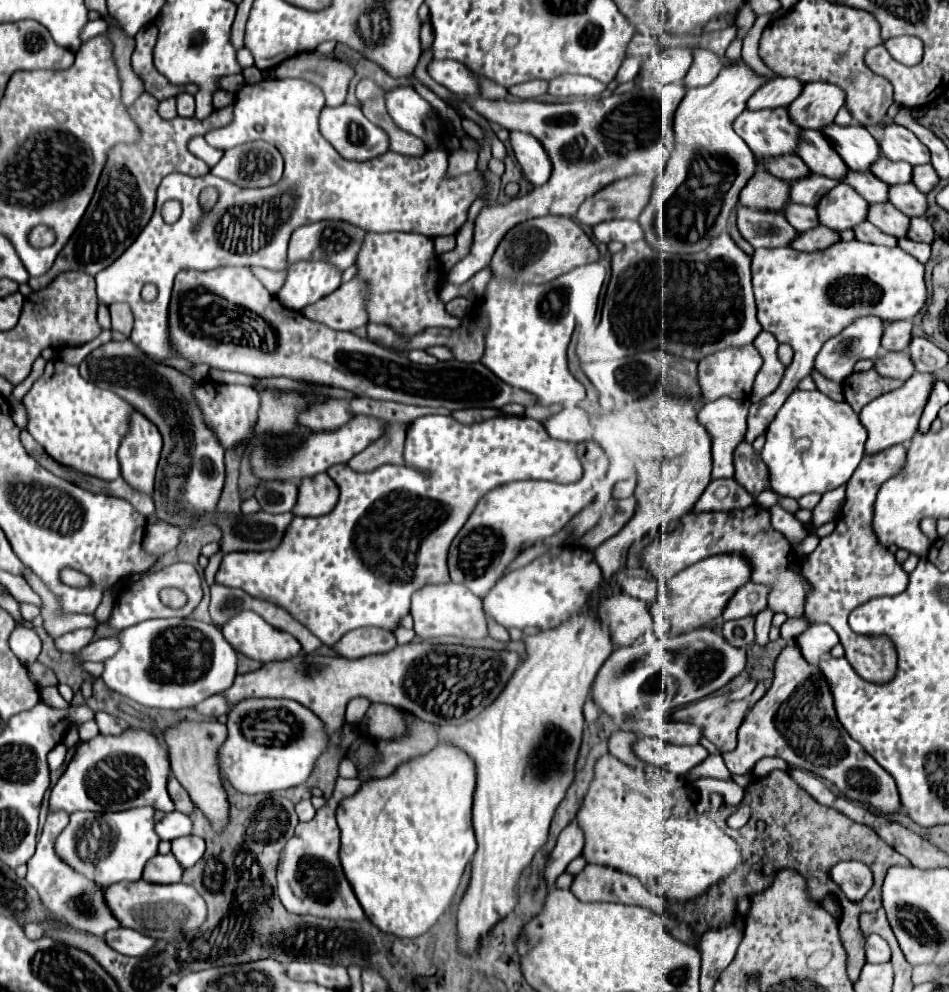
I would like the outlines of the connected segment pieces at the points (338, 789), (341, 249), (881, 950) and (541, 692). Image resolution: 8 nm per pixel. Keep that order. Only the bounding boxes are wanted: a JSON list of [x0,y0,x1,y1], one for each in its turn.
[[278,779,364,919],[288,221,364,271],[864,935,890,963],[440,611,614,953]]

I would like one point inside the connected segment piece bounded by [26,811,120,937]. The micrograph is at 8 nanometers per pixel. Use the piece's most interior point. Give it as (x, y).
(79, 902)

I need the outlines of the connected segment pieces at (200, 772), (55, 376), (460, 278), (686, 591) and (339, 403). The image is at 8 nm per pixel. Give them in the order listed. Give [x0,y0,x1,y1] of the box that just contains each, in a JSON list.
[[164,721,228,829],[24,359,132,481],[448,85,686,283],[650,557,748,633],[210,397,582,653]]

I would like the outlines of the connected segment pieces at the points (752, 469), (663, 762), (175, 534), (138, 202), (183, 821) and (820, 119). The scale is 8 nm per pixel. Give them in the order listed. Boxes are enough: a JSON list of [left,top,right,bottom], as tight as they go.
[[734,441,768,495],[632,737,708,775],[144,521,182,555],[28,93,232,291],[154,811,192,841],[788,83,844,129]]

